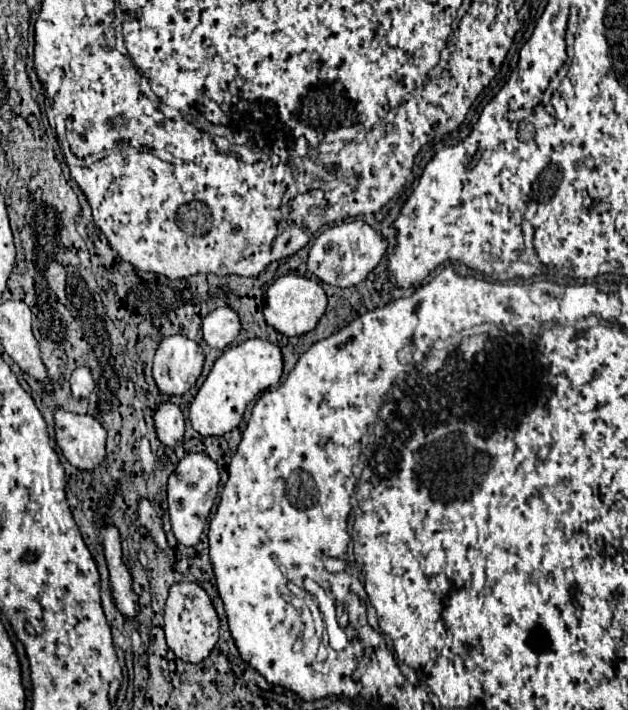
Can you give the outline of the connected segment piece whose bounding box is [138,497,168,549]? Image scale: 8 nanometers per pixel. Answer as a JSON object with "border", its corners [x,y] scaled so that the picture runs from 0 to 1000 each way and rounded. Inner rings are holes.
{"border":[[[223,700],[223,703],[220,703],[220,734],[239,748],[239,754],[242,754],[242,759],[248,762],[252,770],[258,770],[258,773],[268,770],[264,754],[261,754],[261,748],[258,748],[258,734],[255,734],[255,728],[248,725],[248,720],[242,717],[242,711],[236,708],[232,700]]]}

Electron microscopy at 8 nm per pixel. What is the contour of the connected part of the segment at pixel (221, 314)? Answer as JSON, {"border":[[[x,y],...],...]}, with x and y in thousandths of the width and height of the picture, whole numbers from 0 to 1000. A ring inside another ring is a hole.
{"border":[[[350,432],[331,441],[322,452],[322,477],[331,489],[341,492],[357,492],[363,489],[382,469],[382,449],[376,438],[366,432]]]}

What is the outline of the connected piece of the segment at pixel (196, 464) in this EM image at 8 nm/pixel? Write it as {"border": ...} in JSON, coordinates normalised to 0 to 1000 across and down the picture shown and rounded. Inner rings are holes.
{"border":[[[299,638],[280,655],[277,666],[268,672],[268,725],[277,756],[290,768],[312,768],[331,737],[331,725],[341,714],[347,697],[350,663],[347,655],[328,638]]]}

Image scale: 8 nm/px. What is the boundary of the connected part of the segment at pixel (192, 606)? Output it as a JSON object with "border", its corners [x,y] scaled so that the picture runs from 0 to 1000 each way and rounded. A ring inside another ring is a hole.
{"border":[[[280,821],[271,830],[261,861],[264,861],[261,863],[264,903],[268,903],[268,911],[280,920],[280,925],[299,934],[325,931],[347,903],[347,883],[350,883],[344,858],[331,835],[315,821]]]}

